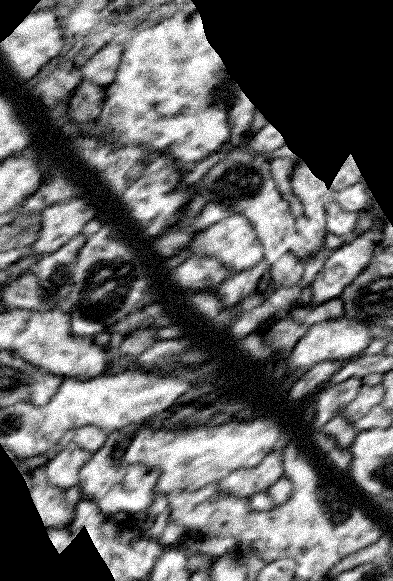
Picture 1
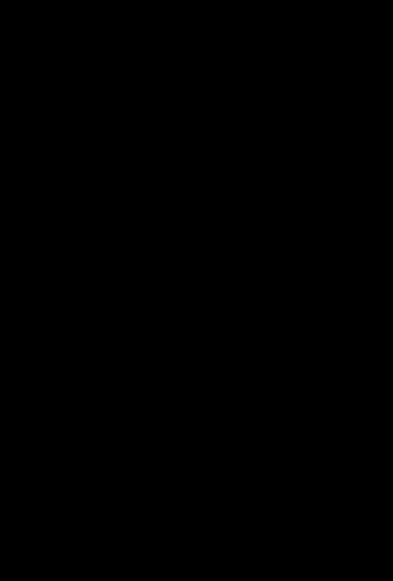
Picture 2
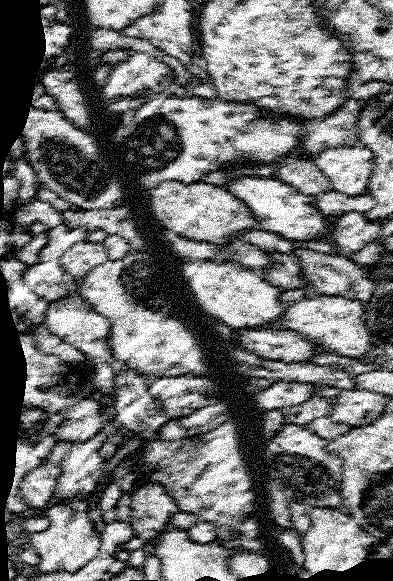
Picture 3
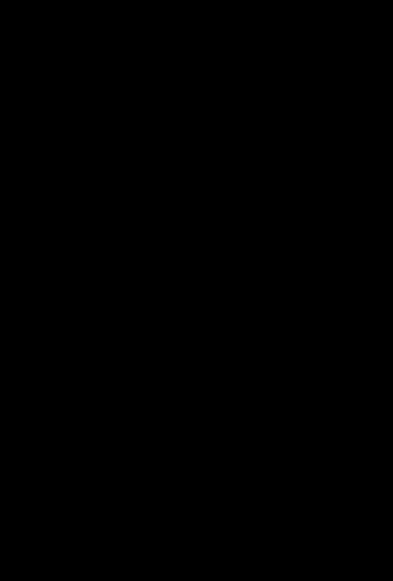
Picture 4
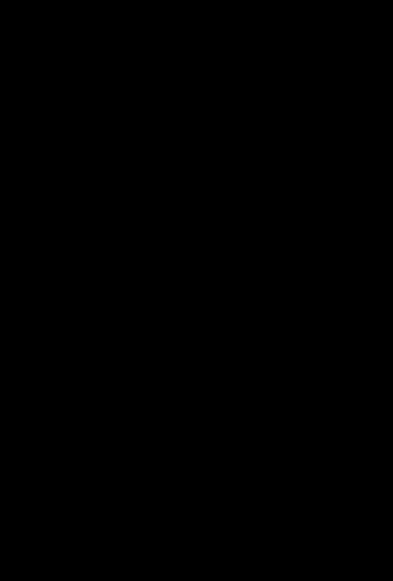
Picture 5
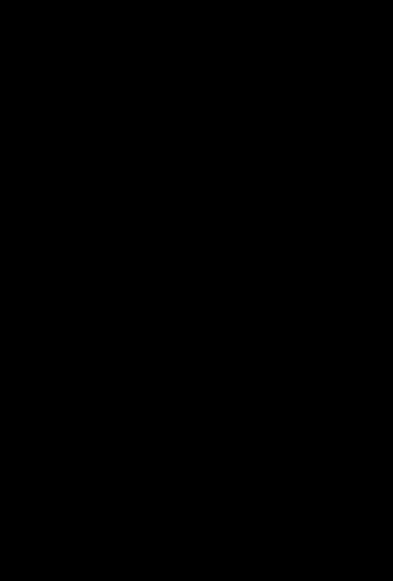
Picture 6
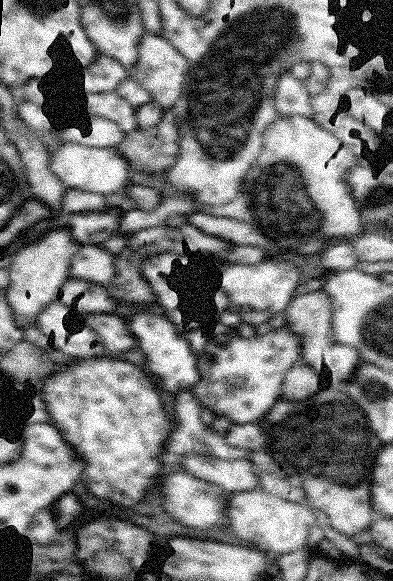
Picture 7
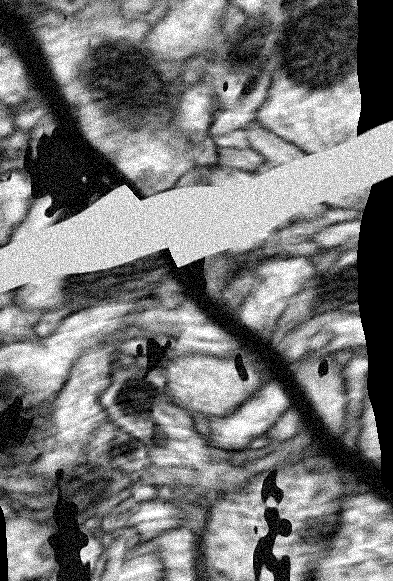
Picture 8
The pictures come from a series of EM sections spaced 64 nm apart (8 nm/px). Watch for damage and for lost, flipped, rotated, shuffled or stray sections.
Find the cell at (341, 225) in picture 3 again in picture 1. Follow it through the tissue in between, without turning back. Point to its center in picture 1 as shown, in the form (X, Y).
(285, 269)

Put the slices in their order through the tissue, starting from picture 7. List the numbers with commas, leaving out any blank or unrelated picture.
7, 8, 1, 3

